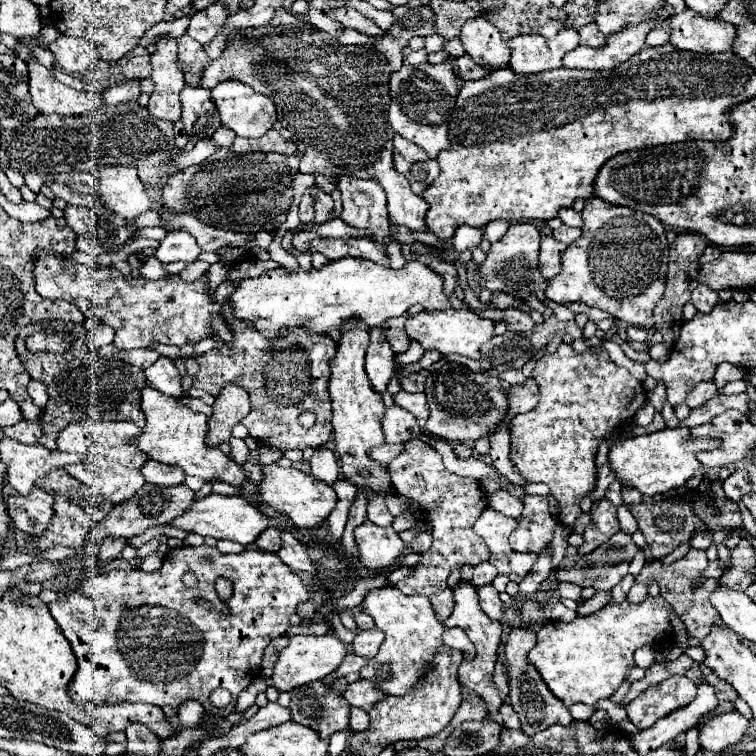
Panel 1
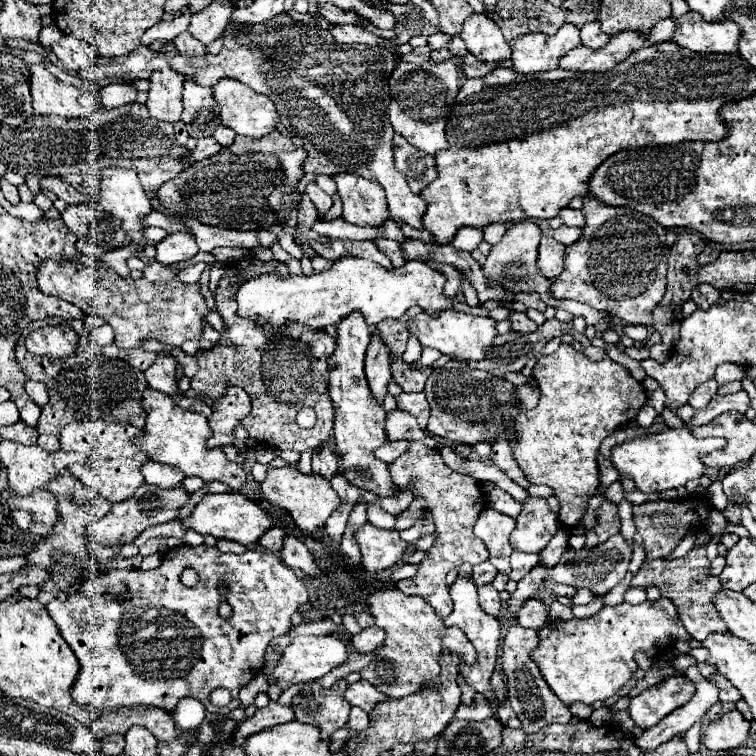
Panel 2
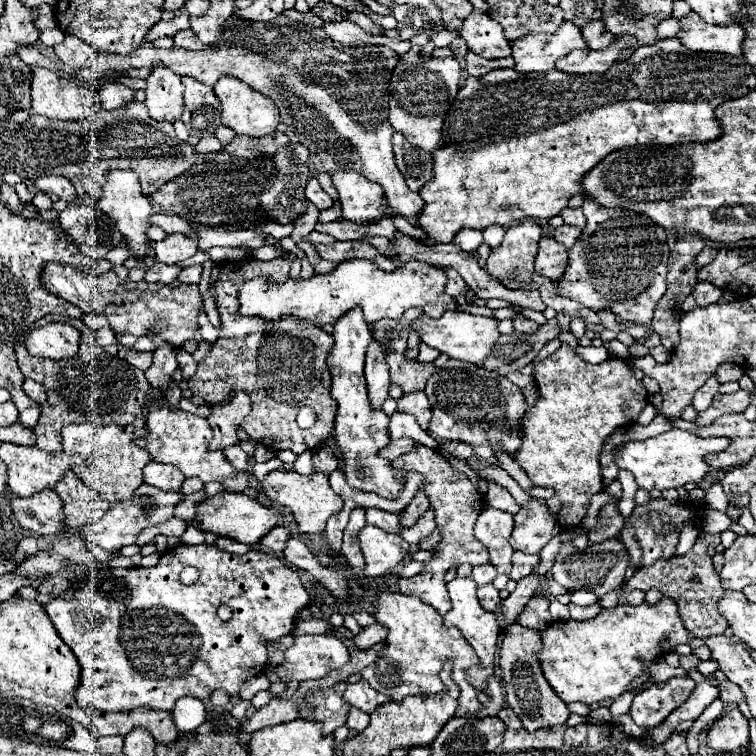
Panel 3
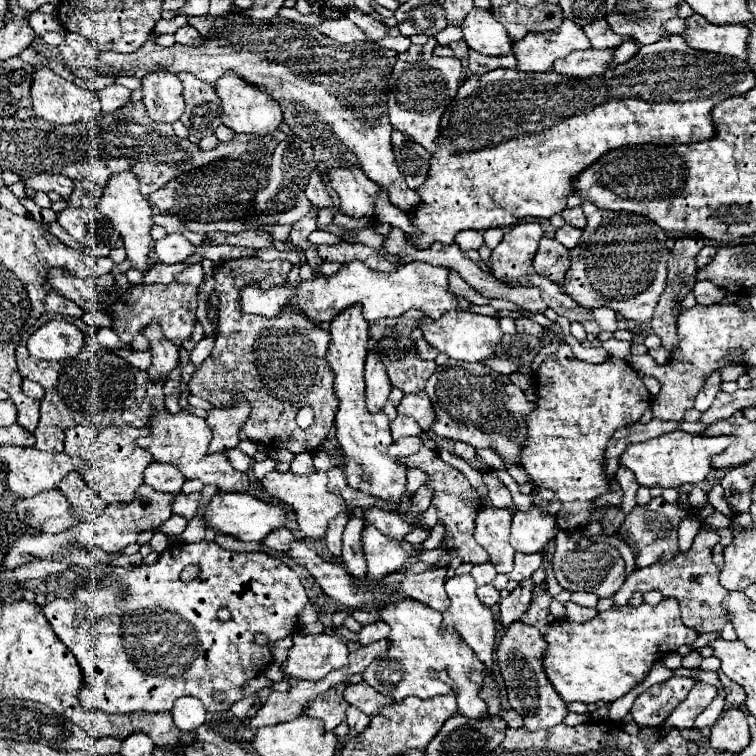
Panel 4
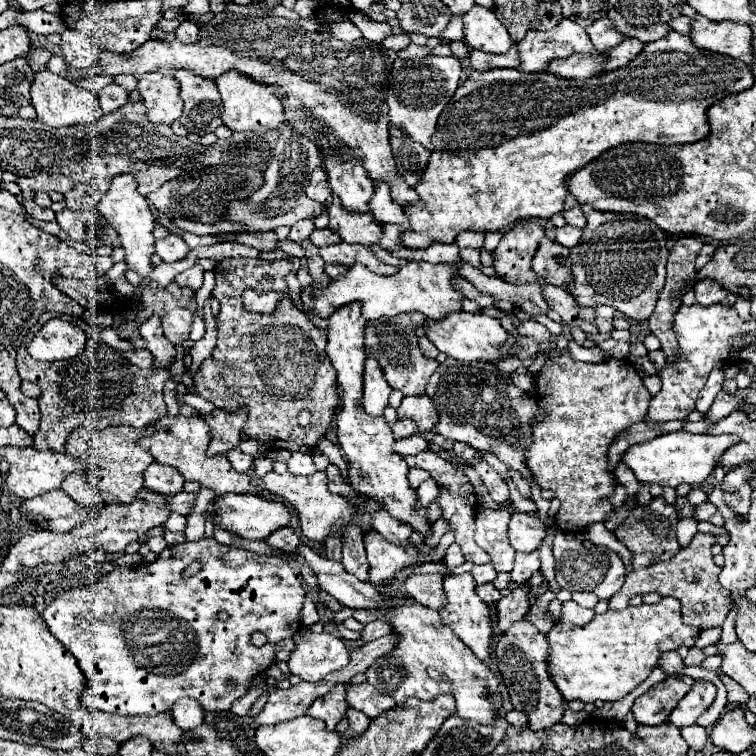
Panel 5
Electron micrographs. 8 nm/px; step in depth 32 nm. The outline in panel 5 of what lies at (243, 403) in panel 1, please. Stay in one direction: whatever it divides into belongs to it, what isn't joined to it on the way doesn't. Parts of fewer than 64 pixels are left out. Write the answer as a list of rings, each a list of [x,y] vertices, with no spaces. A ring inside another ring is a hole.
[[[214,410],[204,420],[208,422],[212,430],[212,442],[208,446],[208,456],[212,454],[226,454],[228,450],[236,448],[240,444],[240,432],[246,422],[246,412],[226,412],[226,410]]]

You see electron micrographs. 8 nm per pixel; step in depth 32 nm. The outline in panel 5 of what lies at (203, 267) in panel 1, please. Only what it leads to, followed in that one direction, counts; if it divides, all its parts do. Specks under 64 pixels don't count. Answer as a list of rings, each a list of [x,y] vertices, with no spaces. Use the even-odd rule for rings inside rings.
[[[196,264],[196,266],[192,266],[190,270],[184,270],[182,274],[178,274],[178,276],[176,276],[176,284],[180,284],[180,286],[190,286],[190,288],[198,290],[198,288],[202,286],[202,274],[204,274],[202,266]]]

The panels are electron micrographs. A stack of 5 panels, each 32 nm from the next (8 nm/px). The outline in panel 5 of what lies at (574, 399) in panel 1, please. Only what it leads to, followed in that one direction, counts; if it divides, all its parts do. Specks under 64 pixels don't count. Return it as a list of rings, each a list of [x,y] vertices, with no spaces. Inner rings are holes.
[[[562,348],[560,358],[556,362],[548,358],[536,374],[536,394],[542,412],[532,418],[532,446],[524,452],[524,464],[534,482],[540,488],[550,488],[562,502],[560,512],[556,514],[556,526],[562,532],[580,532],[592,522],[604,522],[608,512],[612,512],[612,504],[606,496],[612,494],[616,484],[614,474],[608,470],[608,446],[612,444],[616,432],[644,418],[652,398],[650,392],[628,360],[608,358],[602,364],[586,364],[572,360],[568,348]]]

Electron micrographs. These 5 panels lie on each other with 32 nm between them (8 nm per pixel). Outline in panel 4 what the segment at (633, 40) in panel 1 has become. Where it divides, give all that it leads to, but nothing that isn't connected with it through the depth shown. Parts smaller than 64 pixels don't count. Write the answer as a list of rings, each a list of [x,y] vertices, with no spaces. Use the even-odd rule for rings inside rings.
[[[616,48],[606,50],[576,50],[566,58],[556,60],[554,68],[560,74],[566,76],[592,76],[592,74],[604,74],[604,70],[610,66],[612,56]]]

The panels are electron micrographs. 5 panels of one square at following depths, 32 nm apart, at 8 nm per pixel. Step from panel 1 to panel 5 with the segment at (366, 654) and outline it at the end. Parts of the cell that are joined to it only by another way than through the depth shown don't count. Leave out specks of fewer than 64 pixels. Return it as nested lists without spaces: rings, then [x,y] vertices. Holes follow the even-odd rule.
[[[374,620],[374,622],[370,622],[370,624],[364,626],[364,630],[360,632],[360,640],[362,642],[372,642],[376,638],[388,636],[390,632],[392,632],[392,626],[386,620]]]

